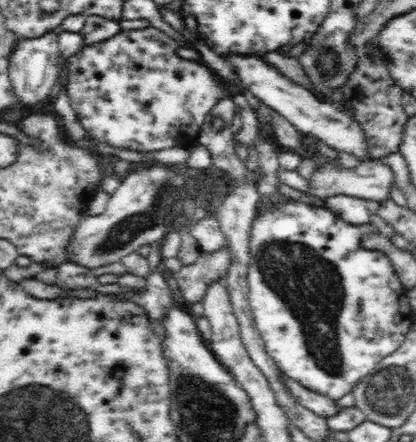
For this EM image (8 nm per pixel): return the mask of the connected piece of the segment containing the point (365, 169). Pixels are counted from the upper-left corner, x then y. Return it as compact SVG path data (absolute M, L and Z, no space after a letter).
M335 160L317 166L310 179L311 187L309 187L307 193L309 196L318 197L323 201L335 195L347 195L365 201L373 200L381 203L391 200L390 189L393 186L397 186L393 170L380 160L365 160L353 169L343 168L343 166Z

